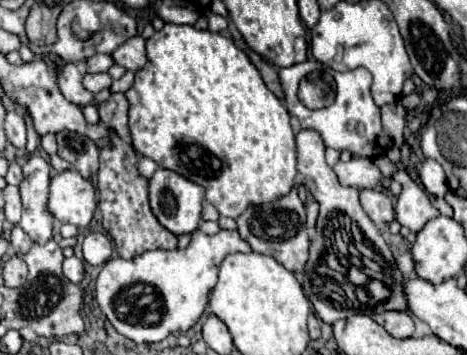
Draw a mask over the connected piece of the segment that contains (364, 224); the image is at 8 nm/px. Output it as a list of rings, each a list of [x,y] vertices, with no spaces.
[[[302,128],[298,134],[296,134],[296,154],[298,154],[298,172],[302,172],[304,176],[304,182],[306,182],[306,188],[312,192],[312,196],[320,202],[320,212],[324,212],[324,208],[338,208],[340,212],[344,212],[346,216],[350,216],[350,220],[354,220],[360,230],[364,232],[364,236],[372,242],[372,246],[382,254],[385,261],[391,264],[395,263],[394,257],[390,248],[388,248],[388,242],[386,238],[382,236],[382,232],[374,226],[374,222],[368,218],[368,214],[362,210],[360,206],[360,200],[358,200],[358,188],[352,188],[352,186],[344,186],[340,184],[338,176],[334,174],[334,170],[326,164],[324,160],[324,140],[322,136],[312,130],[312,128]]]

